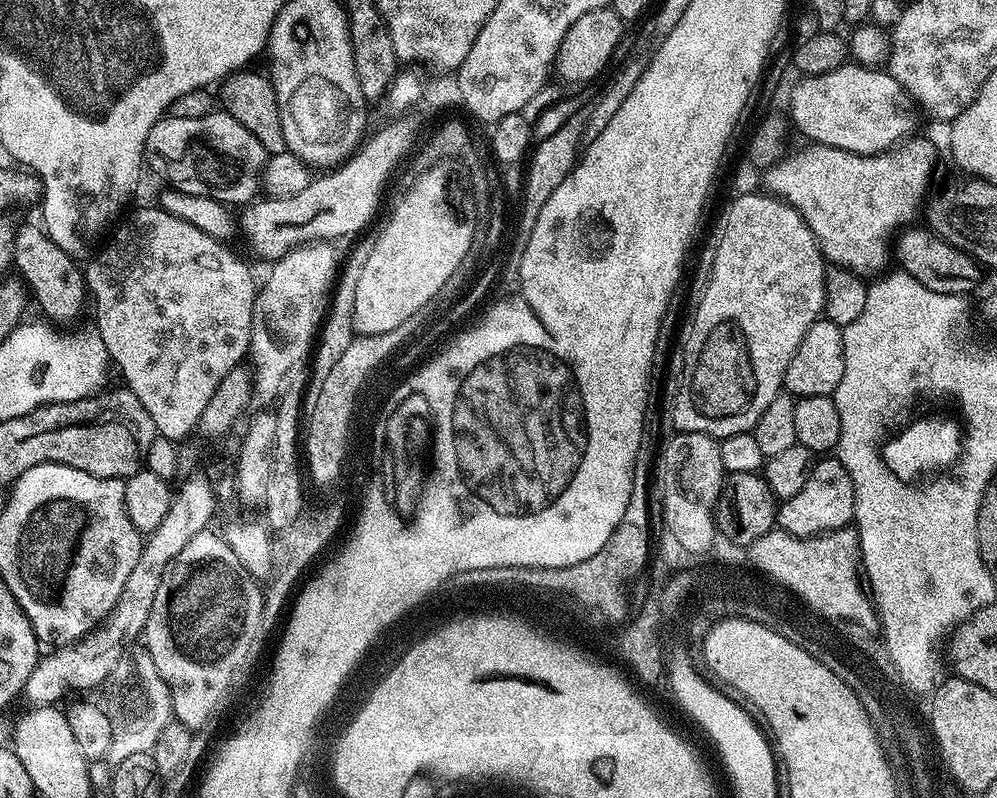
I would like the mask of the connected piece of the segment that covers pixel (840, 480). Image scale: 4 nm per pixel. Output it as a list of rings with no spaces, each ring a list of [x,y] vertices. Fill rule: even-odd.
[[[835,458],[817,459],[802,490],[798,490],[794,498],[779,501],[776,510],[779,531],[795,536],[822,536],[825,532],[849,527],[853,520],[854,484],[850,482],[850,474],[846,474],[846,466],[842,466],[842,462]]]

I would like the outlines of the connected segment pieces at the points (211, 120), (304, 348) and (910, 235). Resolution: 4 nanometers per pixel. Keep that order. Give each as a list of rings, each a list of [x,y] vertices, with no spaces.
[[[223,110],[200,118],[165,115],[150,130],[144,147],[145,165],[168,183],[165,185],[191,196],[209,196],[225,206],[247,206],[257,199],[268,157],[255,136]]]
[[[317,242],[287,252],[269,267],[272,269],[268,277],[259,285],[248,343],[248,356],[252,360],[249,409],[271,409],[285,387],[288,371],[307,352],[309,355],[310,345],[328,311],[330,293],[338,276],[338,260],[336,264],[336,252],[332,248],[335,247],[331,243]]]
[[[909,227],[899,233],[894,244],[894,260],[899,271],[910,274],[910,278],[918,278],[926,290],[934,290],[938,294],[960,296],[964,292],[972,292],[980,284],[981,265],[970,254],[958,250],[950,242],[946,242],[927,227]]]

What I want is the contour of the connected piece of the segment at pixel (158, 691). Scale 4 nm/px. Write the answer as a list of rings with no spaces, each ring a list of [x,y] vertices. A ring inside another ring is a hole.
[[[143,646],[129,647],[118,656],[116,665],[99,686],[98,694],[106,718],[110,718],[110,748],[106,757],[109,765],[121,764],[130,754],[151,752],[163,728],[174,720],[168,683],[158,674],[154,658],[150,658],[148,649]]]

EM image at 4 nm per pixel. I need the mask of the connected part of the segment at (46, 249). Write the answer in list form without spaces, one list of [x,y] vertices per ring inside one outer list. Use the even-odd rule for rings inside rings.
[[[39,223],[24,224],[13,231],[12,264],[21,272],[23,283],[27,291],[40,303],[40,308],[45,312],[47,319],[56,320],[72,319],[86,304],[86,285],[81,265],[62,246],[58,246],[44,231]]]

